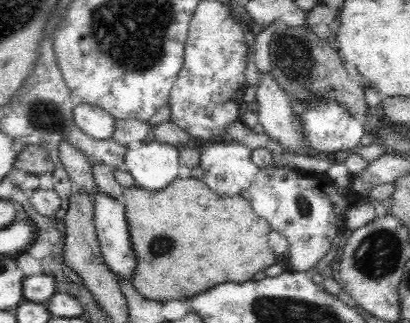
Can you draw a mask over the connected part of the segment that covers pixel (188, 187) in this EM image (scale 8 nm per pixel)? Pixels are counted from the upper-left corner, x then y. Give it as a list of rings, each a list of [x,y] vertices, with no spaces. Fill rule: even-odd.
[[[178,176],[172,183],[158,191],[148,191],[140,186],[132,186],[131,188],[123,188],[122,202],[125,206],[125,218],[128,224],[129,240],[131,250],[135,255],[135,266],[133,272],[130,274],[129,280],[134,289],[144,298],[150,302],[167,302],[170,300],[190,300],[220,283],[244,283],[250,281],[252,275],[257,271],[263,271],[272,262],[275,261],[273,251],[268,243],[268,232],[271,227],[265,219],[258,217],[253,213],[252,206],[245,195],[234,197],[218,197],[213,191],[209,190],[199,179],[196,178],[180,178]]]

